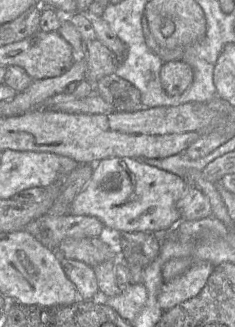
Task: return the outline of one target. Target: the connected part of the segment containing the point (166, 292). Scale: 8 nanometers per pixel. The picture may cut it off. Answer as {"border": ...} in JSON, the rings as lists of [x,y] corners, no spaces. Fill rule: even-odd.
{"border":[[[197,262],[180,276],[165,283],[158,296],[162,311],[197,296],[205,286],[213,268],[210,262]]]}

